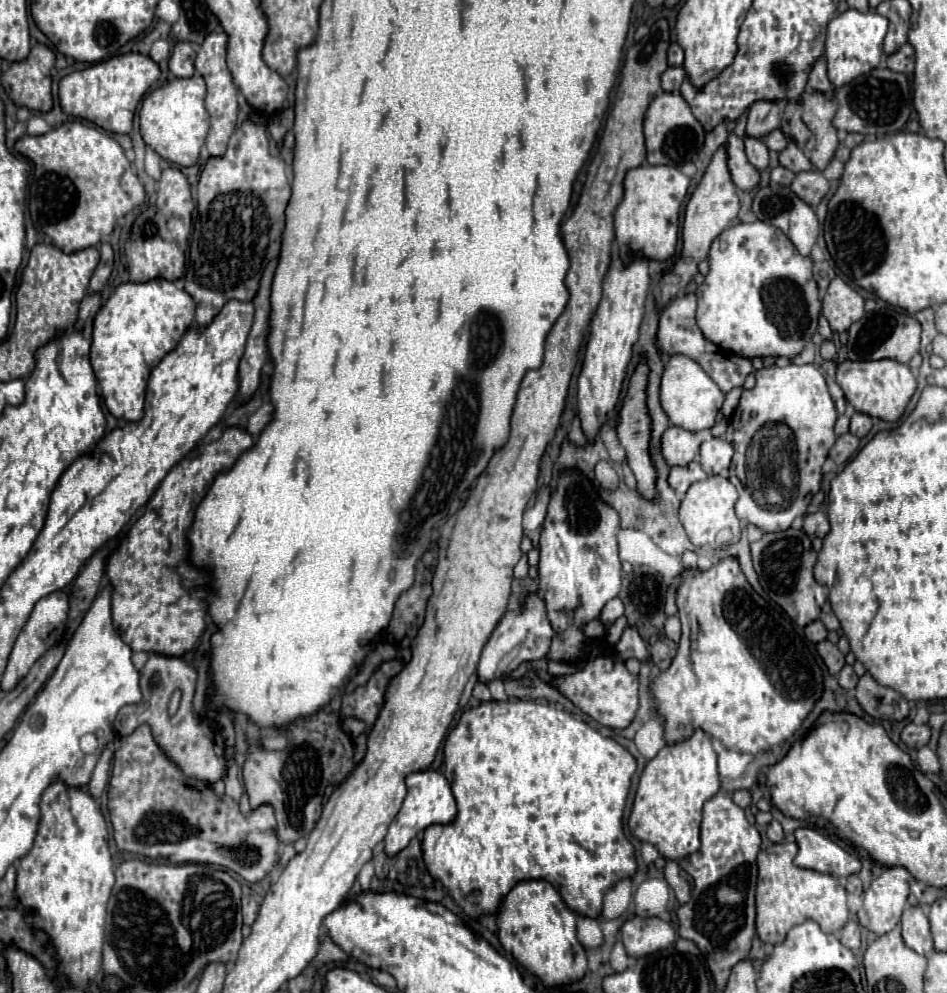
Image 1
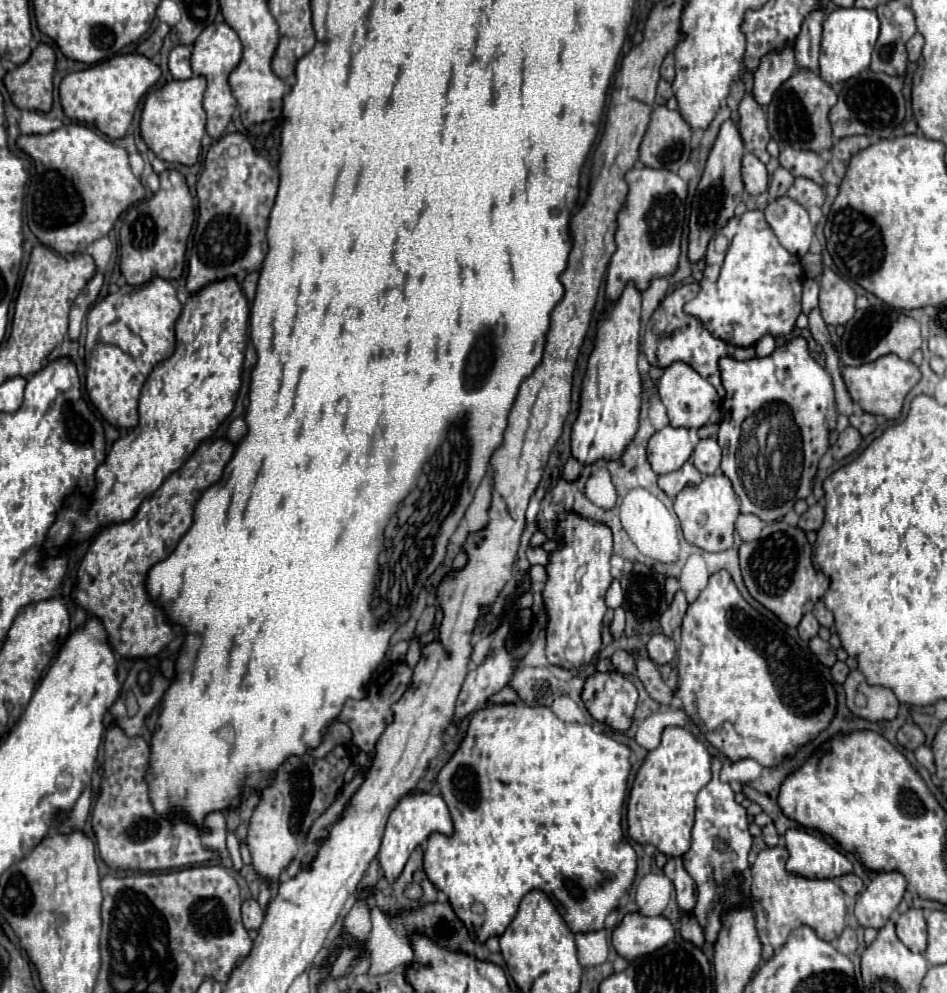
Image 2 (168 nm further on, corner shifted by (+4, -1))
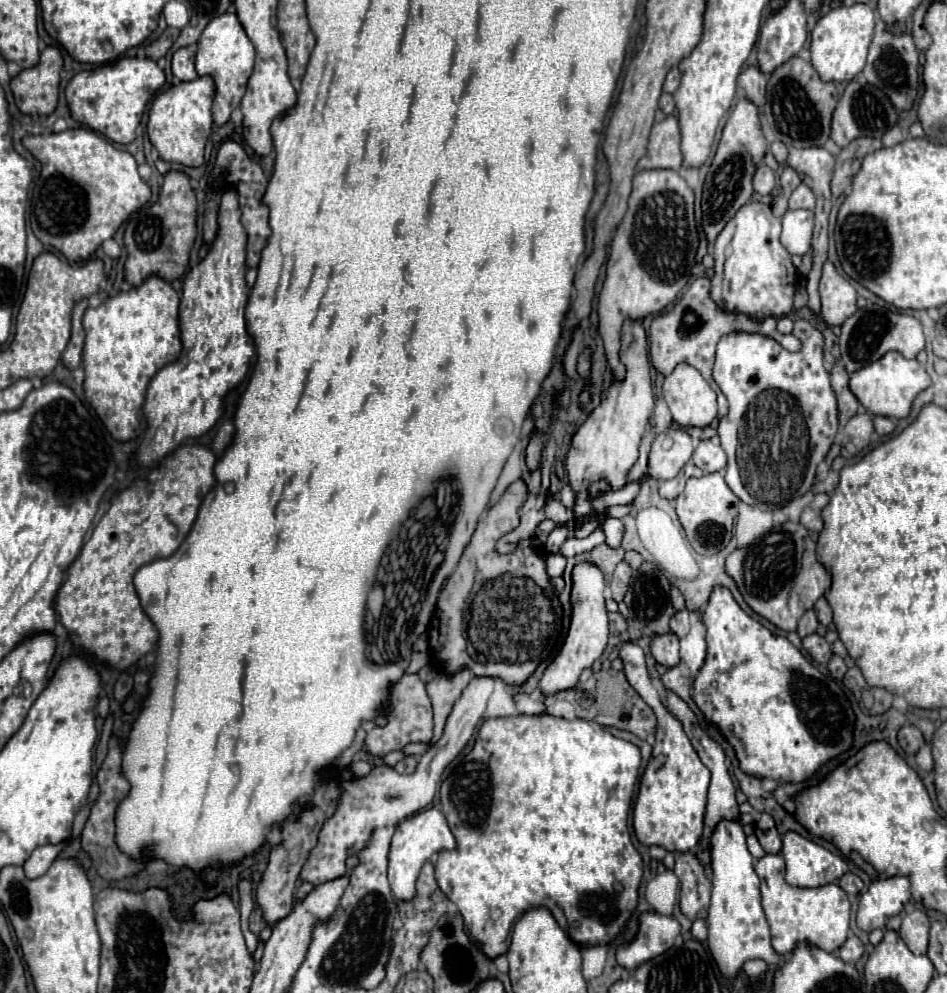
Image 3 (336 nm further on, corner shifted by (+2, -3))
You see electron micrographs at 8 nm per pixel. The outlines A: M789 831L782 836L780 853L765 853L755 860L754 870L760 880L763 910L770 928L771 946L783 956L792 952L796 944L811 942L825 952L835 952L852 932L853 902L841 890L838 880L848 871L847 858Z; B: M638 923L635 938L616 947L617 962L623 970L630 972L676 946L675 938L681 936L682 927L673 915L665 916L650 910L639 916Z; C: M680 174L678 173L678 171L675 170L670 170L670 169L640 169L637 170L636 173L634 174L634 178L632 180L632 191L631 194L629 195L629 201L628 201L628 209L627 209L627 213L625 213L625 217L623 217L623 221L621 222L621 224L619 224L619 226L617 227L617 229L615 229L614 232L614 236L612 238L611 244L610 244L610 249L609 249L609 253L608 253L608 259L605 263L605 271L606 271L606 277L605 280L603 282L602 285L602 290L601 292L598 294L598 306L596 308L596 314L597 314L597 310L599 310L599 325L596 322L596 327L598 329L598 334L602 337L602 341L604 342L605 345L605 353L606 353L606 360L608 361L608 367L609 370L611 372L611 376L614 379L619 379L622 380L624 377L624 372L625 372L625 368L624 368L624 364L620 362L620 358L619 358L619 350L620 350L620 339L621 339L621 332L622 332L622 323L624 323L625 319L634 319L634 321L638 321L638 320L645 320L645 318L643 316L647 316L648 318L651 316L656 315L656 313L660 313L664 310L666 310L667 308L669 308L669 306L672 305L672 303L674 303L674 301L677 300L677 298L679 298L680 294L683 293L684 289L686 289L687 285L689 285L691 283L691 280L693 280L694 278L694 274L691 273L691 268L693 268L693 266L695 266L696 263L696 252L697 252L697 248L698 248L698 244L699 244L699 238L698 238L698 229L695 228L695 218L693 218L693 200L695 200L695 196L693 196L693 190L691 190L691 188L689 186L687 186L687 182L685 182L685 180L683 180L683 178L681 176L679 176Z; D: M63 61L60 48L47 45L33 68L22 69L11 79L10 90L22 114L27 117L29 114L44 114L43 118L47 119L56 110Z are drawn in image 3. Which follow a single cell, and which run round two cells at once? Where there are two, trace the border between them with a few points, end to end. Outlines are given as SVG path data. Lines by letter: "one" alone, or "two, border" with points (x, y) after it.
A: two, border (779, 853), (783, 859), (783, 876), (789, 884), (800, 887), (830, 884)
B: one
C: one
D: one

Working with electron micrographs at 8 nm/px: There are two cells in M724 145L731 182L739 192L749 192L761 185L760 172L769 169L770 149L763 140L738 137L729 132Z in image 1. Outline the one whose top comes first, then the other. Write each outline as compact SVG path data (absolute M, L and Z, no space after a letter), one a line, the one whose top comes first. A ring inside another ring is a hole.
M729 132L724 145L727 155L727 166L731 174L731 182L739 192L749 192L761 185L760 172L749 163L745 154L744 138Z
M744 136L744 149L749 163L759 172L769 169L770 149L765 146L763 140Z

